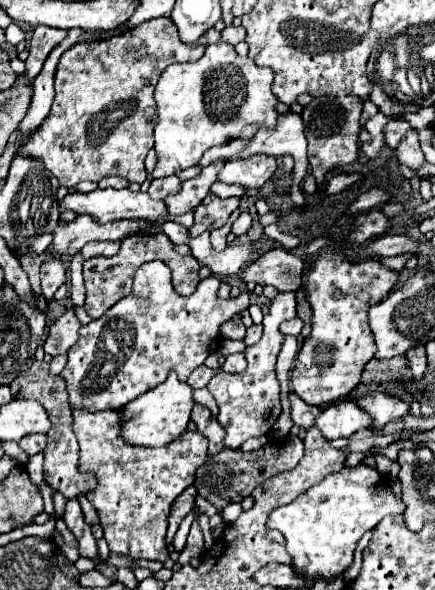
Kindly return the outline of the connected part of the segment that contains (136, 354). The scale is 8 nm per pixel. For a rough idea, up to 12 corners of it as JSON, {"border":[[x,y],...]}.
{"border":[[162,261],[80,329],[60,375],[72,411],[186,381],[249,292],[185,297]]}

